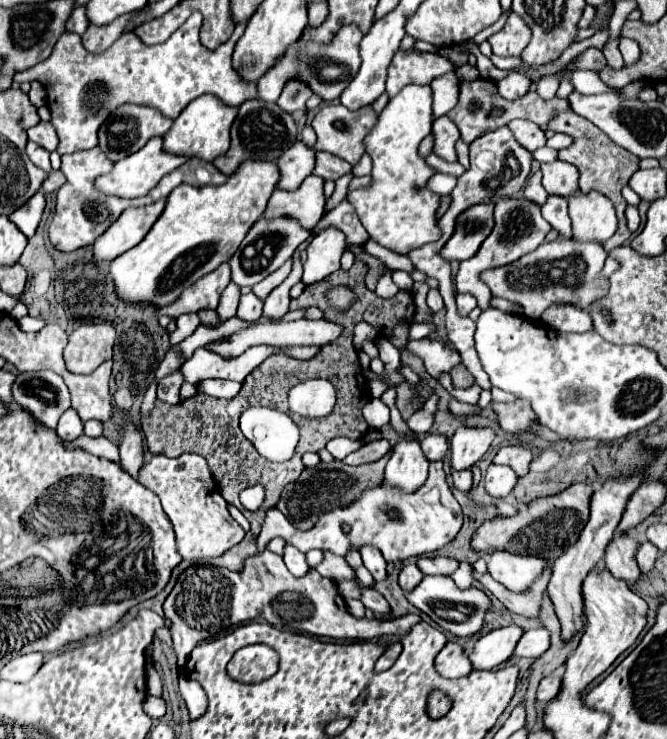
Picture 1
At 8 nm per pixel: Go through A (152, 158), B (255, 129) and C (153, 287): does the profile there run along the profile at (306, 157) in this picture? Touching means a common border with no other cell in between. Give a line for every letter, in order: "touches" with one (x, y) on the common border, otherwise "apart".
A: apart
B: touches (285, 149)
C: touches (280, 173)

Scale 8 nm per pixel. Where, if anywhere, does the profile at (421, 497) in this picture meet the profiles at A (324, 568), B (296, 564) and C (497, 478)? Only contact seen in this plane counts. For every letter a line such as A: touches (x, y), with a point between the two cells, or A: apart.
A: touches (334, 553)
B: touches (295, 547)
C: apart

